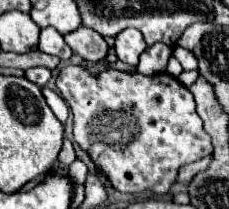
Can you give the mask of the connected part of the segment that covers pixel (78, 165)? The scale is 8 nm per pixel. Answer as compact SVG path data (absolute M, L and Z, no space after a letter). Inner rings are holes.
M76 158L76 160L70 164L70 178L74 180L74 184L84 184L86 172L88 172L88 168L86 168L86 164L84 164L80 158Z

